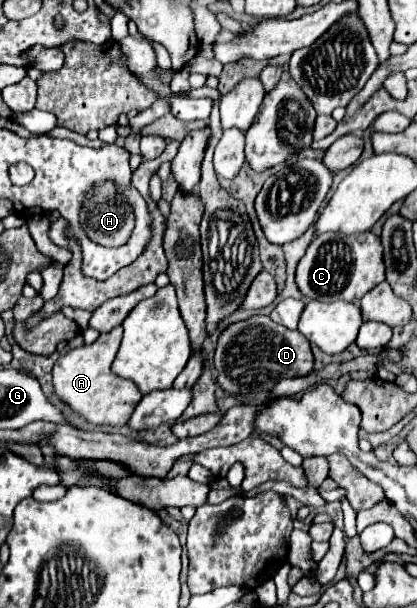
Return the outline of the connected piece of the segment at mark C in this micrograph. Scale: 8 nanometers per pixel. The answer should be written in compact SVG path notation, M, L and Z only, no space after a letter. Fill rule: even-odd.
M372 231L358 235L316 235L308 245L306 255L300 259L296 269L296 285L304 297L316 301L360 301L366 291L384 281L384 259L382 259L382 243Z

